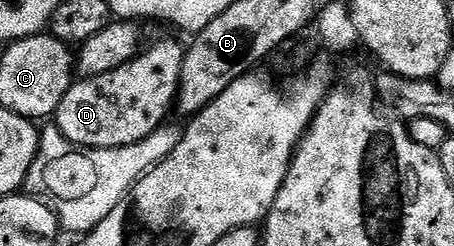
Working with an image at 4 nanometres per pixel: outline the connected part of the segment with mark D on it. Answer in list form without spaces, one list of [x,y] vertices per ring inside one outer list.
[[[159,41],[142,50],[138,57],[100,77],[76,80],[65,95],[53,121],[74,145],[90,149],[116,149],[135,145],[141,139],[153,135],[168,120],[167,112],[173,109],[179,95],[179,80],[185,49],[175,41]]]

